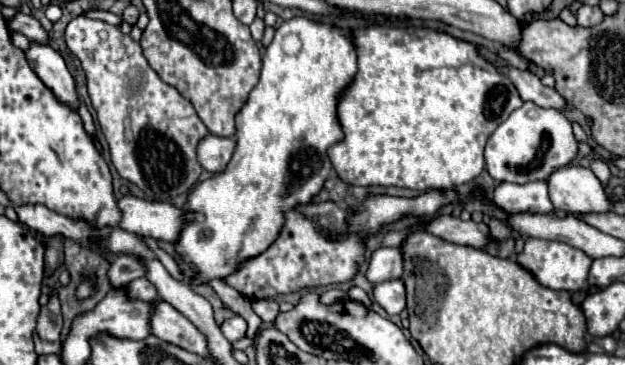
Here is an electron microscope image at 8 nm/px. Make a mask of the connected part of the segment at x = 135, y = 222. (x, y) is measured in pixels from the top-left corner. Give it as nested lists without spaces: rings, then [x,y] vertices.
[[[132,195],[122,197],[118,205],[122,209],[120,227],[124,231],[150,235],[168,243],[176,243],[180,239],[182,229],[188,223],[200,219],[200,213],[190,211],[186,207],[176,207],[166,201],[146,201]]]

